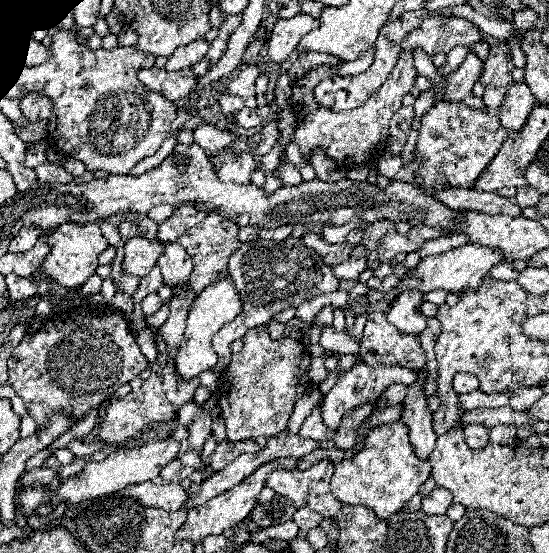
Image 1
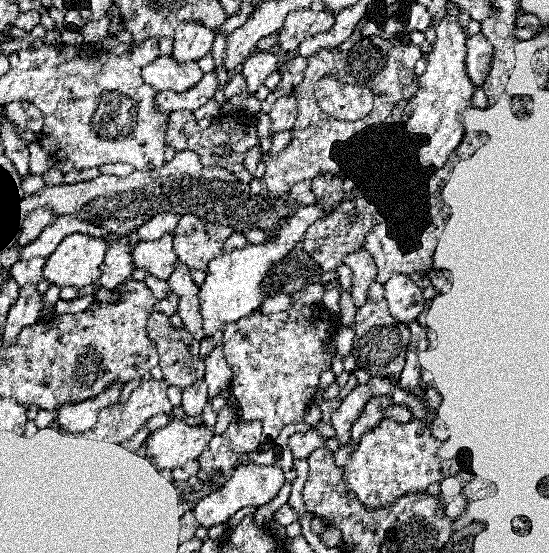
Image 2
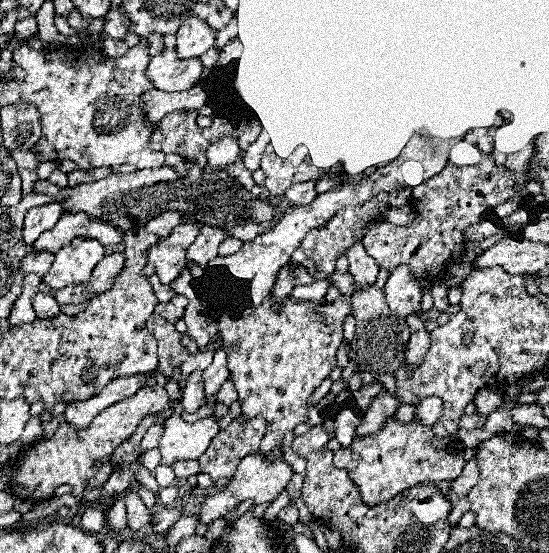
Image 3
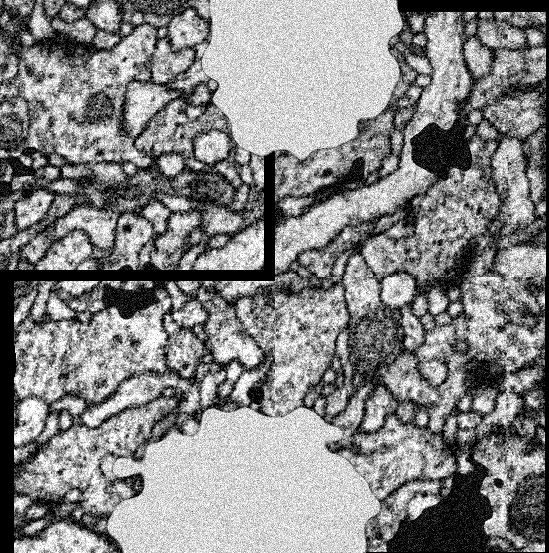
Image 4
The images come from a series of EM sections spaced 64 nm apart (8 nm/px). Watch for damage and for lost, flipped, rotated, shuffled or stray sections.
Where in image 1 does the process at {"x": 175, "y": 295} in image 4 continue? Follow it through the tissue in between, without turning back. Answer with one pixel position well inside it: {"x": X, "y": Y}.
{"x": 149, "y": 285}

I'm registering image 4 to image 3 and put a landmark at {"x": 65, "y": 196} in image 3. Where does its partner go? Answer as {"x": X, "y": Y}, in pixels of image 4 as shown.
{"x": 54, "y": 189}

